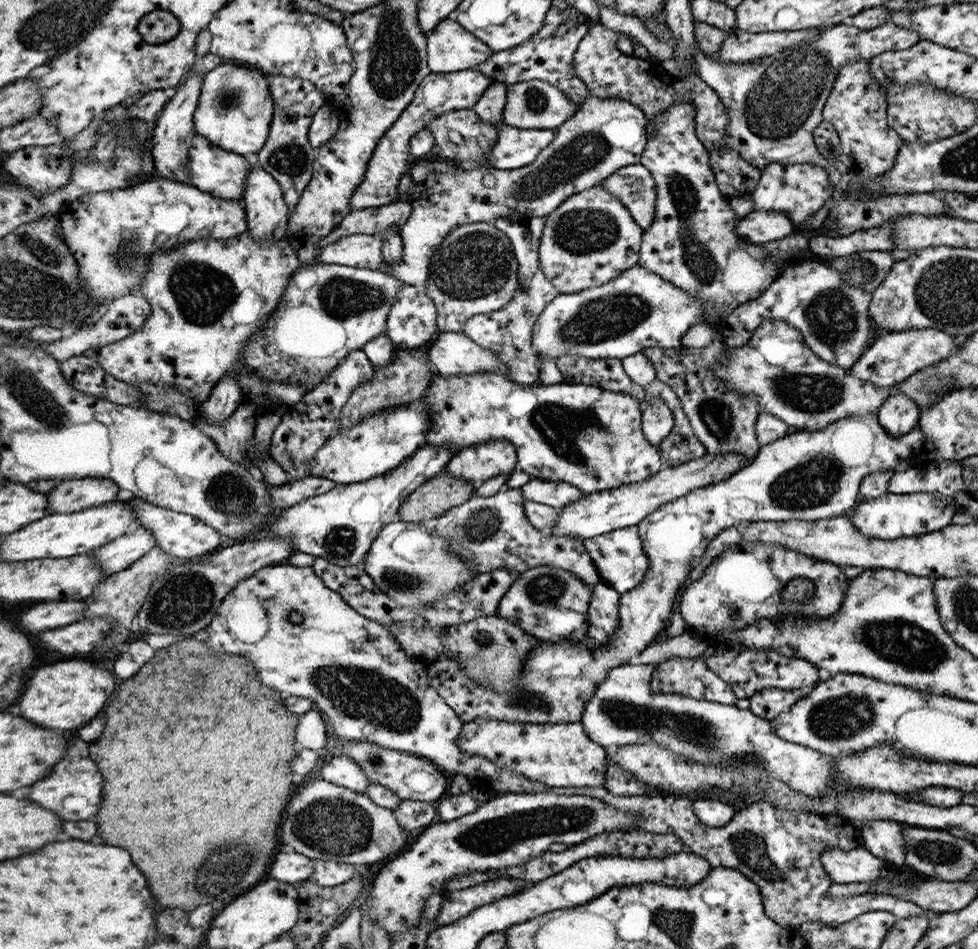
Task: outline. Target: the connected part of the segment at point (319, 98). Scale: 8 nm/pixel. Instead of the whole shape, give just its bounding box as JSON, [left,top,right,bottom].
[252,76,328,213]

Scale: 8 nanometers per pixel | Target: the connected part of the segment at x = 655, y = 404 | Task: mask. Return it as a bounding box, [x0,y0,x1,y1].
[643,398,675,446]

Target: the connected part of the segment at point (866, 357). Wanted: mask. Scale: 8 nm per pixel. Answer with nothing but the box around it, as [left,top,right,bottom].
[851,328,962,388]

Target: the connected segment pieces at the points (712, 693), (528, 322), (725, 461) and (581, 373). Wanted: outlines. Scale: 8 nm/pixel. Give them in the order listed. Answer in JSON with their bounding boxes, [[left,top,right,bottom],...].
[[650,656,738,706],[461,266,558,385],[550,453,750,538],[554,355,645,402]]

